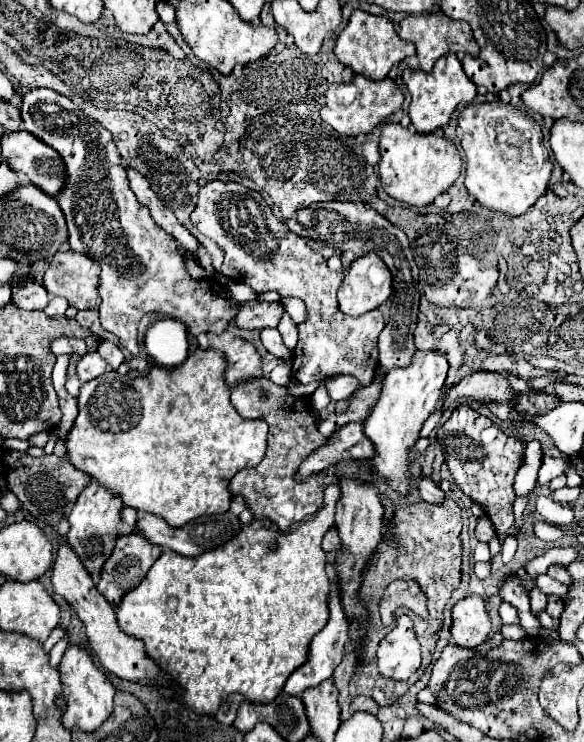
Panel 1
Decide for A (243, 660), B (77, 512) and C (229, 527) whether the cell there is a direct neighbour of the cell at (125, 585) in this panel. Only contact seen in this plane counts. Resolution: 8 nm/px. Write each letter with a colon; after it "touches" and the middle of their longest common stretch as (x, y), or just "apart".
A: touches (142, 581)
B: touches (107, 558)
C: touches (149, 540)

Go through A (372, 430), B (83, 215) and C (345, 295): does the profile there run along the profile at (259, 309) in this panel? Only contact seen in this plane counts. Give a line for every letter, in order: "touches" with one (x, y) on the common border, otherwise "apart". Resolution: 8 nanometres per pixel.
A: apart
B: touches (237, 312)
C: apart

